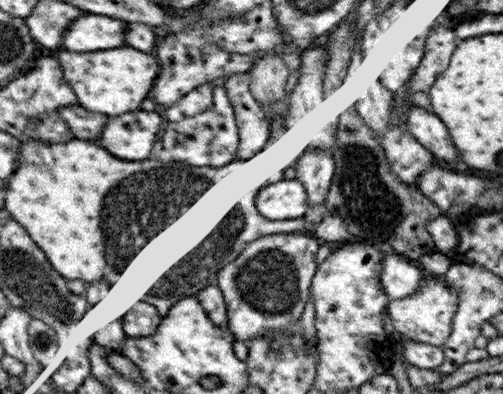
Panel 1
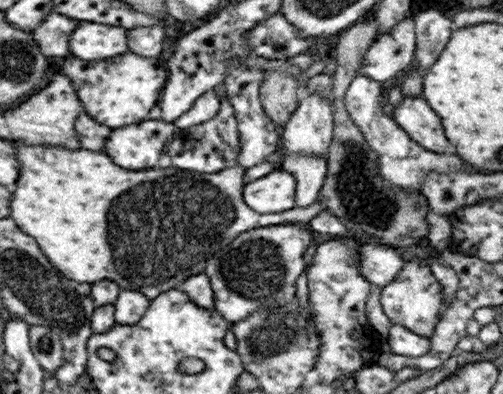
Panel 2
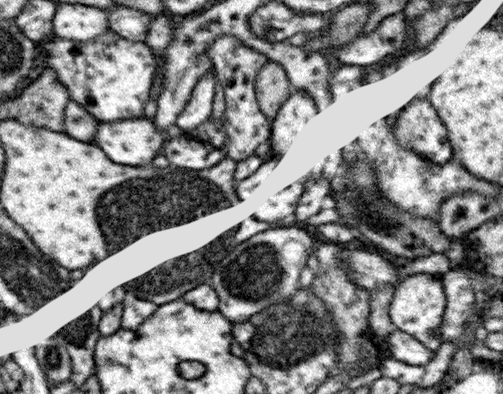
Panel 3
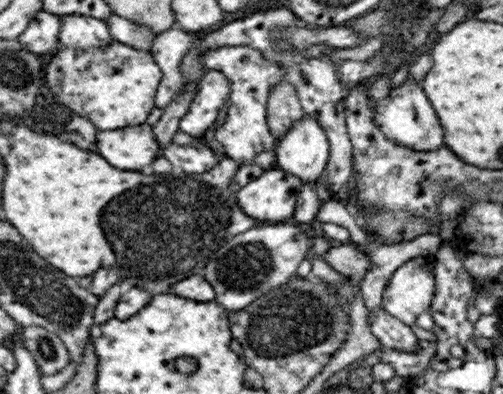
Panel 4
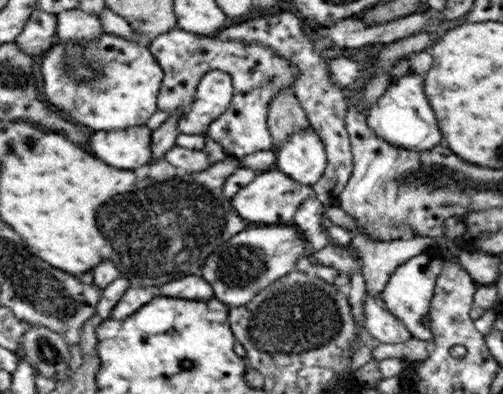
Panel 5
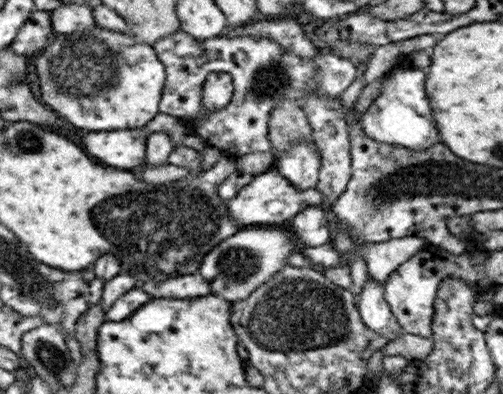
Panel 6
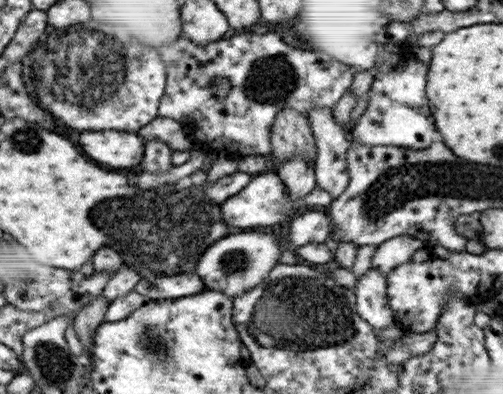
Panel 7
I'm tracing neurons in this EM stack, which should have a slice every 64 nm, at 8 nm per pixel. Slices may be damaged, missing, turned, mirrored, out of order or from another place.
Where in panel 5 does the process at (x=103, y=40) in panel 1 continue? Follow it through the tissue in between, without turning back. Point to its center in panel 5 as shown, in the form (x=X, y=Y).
(x=74, y=27)

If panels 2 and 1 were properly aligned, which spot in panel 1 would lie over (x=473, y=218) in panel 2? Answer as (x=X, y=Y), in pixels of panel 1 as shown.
(x=483, y=227)

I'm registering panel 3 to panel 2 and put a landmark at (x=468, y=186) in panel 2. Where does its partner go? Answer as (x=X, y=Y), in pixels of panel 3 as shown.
(x=479, y=202)

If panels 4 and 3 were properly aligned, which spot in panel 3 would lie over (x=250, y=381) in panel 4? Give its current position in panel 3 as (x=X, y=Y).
(x=255, y=388)

